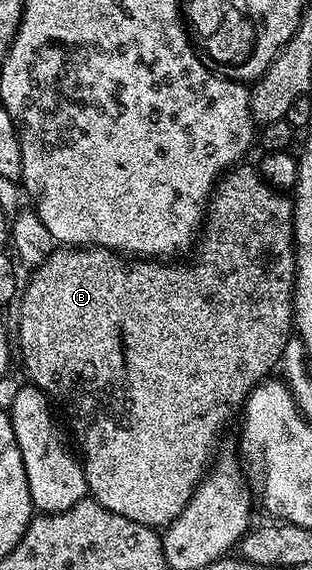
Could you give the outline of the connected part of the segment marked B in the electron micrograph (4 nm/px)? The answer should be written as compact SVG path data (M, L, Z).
M239 162L225 172L221 180L214 185L214 191L210 194L210 203L206 205L206 218L204 227L200 232L200 239L196 244L196 251L189 257L191 258L187 264L174 264L178 262L167 262L162 258L127 258L117 252L108 250L107 248L76 248L73 246L58 246L55 247L53 254L38 265L30 273L30 280L20 292L20 299L18 304L18 336L16 332L16 344L22 347L22 364L30 371L28 373L28 380L31 384L34 383L39 393L50 397L51 401L62 403L64 411L70 415L70 424L74 427L73 439L78 439L77 447L80 449L80 456L82 459L82 469L84 470L84 478L86 479L87 493L100 506L104 506L108 510L112 510L114 514L120 514L124 518L132 518L132 522L140 522L146 524L149 528L155 530L161 529L163 526L169 526L175 518L185 508L185 504L189 502L190 496L193 494L195 488L202 481L203 476L206 475L208 469L211 467L212 459L210 455L214 452L214 447L218 444L218 435L222 432L222 427L226 424L226 419L230 416L230 411L233 410L234 404L241 405L246 397L250 395L251 390L258 384L263 383L271 375L270 372L279 367L282 363L282 355L284 354L284 346L292 338L292 329L294 328L294 271L296 270L296 262L294 261L294 202L293 199L285 192L279 192L278 189L271 187L265 180L262 179L261 172L253 163Z

